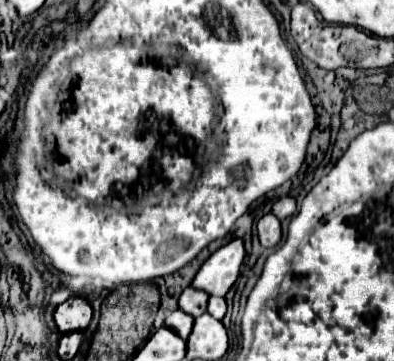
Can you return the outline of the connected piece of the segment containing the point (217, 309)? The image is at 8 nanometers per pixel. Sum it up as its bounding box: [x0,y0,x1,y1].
[207,297,227,321]

